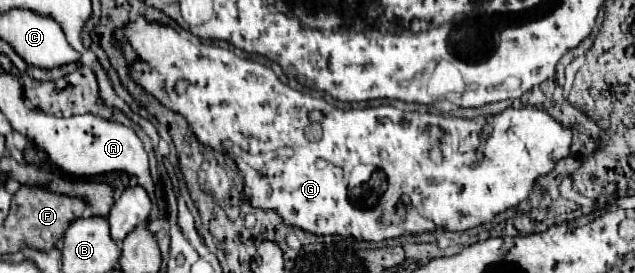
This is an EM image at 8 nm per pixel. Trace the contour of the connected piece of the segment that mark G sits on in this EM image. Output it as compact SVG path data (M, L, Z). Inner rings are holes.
M140 17L136 23L128 25L124 33L142 61L142 67L138 71L130 71L132 79L148 93L152 93L164 107L184 115L200 143L222 149L224 139L228 139L240 149L294 149L294 157L280 157L266 165L266 179L270 187L264 187L262 179L258 177L248 177L248 165L240 157L234 157L234 161L244 173L244 191L252 207L274 209L284 219L284 223L300 227L314 235L352 235L364 241L400 237L406 235L402 227L404 213L408 213L412 207L418 209L426 219L432 219L438 229L466 231L492 221L500 211L516 207L520 201L524 201L530 195L536 177L552 171L554 163L566 157L570 151L570 129L564 129L546 111L536 107L510 107L504 113L492 116L488 120L488 124L492 125L492 133L484 143L486 161L477 161L482 128L474 119L438 117L432 113L404 113L392 105L366 107L356 111L350 109L348 115L348 111L334 109L322 97L284 85L266 65L260 65L252 59L242 59L226 47L190 41L176 33L172 27L148 23ZM434 123L438 123L442 129L442 162L438 165L434 165L428 157L428 131ZM360 167L372 169L366 181L362 181L362 177L356 177L356 171Z

